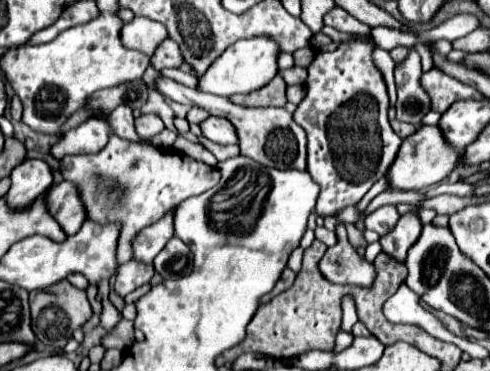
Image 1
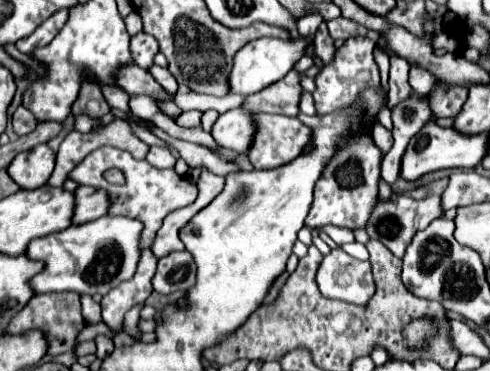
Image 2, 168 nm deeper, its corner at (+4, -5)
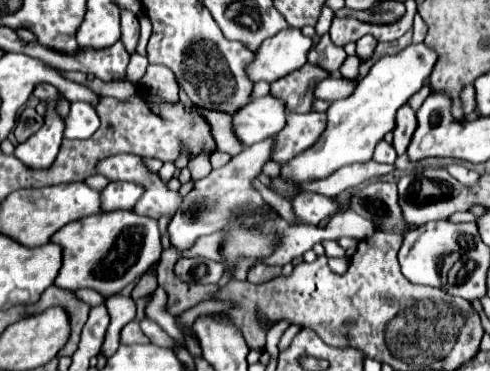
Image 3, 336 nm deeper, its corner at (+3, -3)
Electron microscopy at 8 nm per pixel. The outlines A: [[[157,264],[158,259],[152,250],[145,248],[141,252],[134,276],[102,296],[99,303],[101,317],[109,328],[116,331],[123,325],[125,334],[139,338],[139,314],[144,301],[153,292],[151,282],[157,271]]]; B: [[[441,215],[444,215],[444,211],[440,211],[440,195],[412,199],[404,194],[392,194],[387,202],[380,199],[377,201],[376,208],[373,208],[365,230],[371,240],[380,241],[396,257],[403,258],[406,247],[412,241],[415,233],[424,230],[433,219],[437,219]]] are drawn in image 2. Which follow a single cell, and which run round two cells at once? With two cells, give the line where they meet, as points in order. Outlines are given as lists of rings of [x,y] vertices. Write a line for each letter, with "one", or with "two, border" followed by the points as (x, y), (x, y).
A: two, border (142, 304), (136, 303), (124, 314), (123, 324)
B: one

